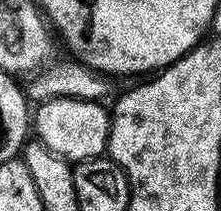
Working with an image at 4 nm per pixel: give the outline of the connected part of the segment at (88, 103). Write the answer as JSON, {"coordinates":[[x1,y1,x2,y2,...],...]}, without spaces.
{"coordinates":[[54,96,51,100,41,101,32,112,33,135,38,135,35,136,37,143,48,146,52,154,71,162,101,156,106,152,110,137,110,112,102,107,97,100,77,100,67,96]]}

